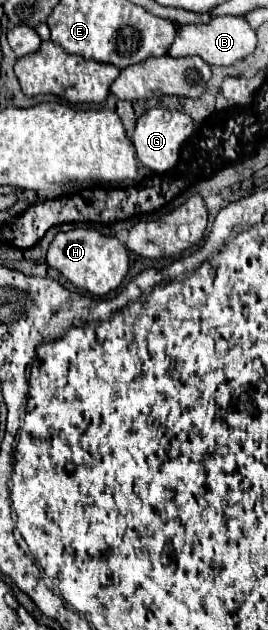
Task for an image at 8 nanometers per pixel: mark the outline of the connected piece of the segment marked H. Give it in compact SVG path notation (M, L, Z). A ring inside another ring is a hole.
M76 228L56 234L48 248L48 266L58 270L76 288L86 290L92 296L106 296L122 284L130 268L130 258L128 250L124 248L124 244L118 242L118 238L104 236L92 228Z

